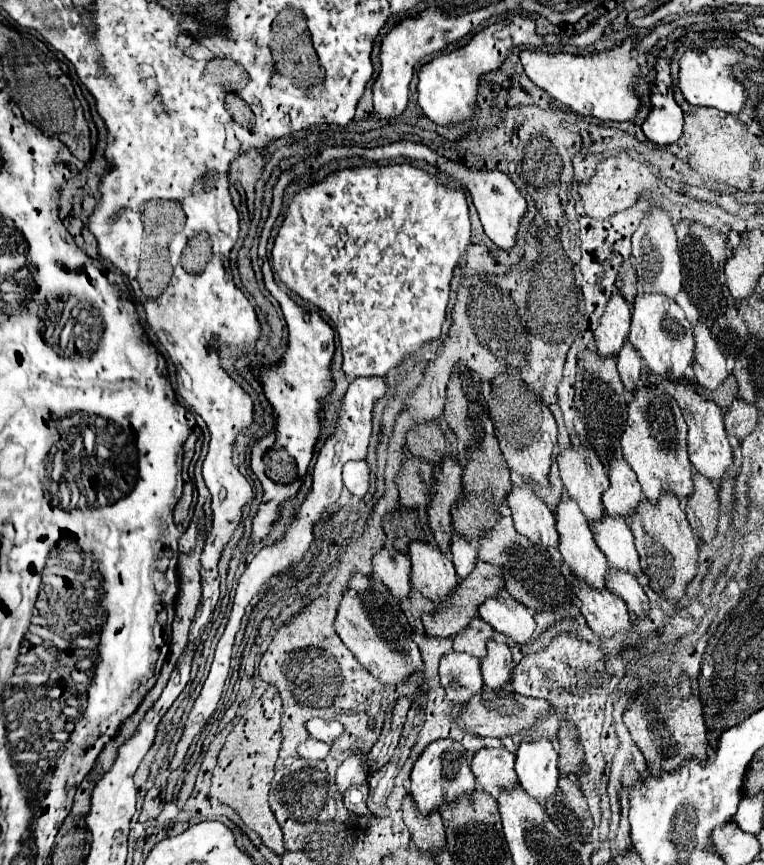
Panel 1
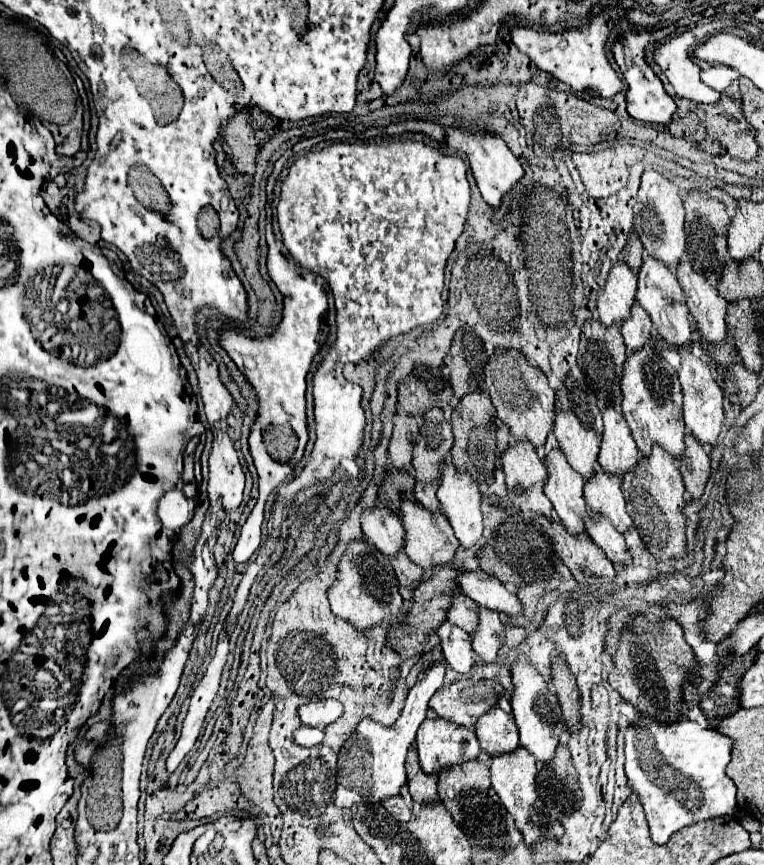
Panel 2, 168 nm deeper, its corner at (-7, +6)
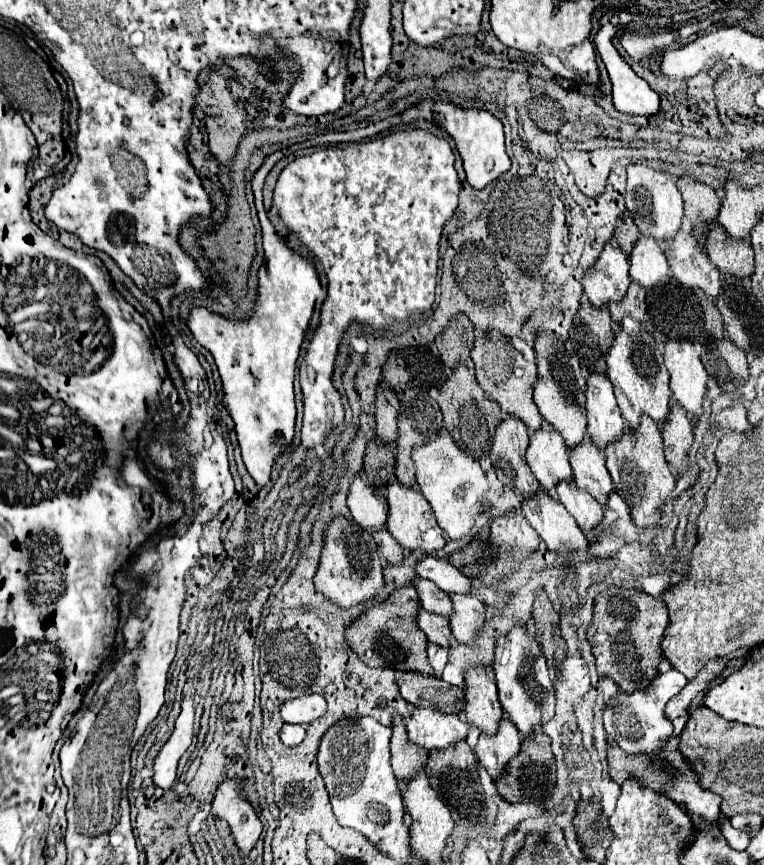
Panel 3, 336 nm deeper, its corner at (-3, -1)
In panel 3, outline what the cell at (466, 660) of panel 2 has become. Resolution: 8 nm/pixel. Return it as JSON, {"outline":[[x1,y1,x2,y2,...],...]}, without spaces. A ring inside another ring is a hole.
{"outline":[[419,608,417,626,427,634,429,642,435,642,439,646,449,648,449,644,453,640,453,634,449,630,449,620,445,616,439,616,439,614,433,614,433,612,427,612,427,610]]}

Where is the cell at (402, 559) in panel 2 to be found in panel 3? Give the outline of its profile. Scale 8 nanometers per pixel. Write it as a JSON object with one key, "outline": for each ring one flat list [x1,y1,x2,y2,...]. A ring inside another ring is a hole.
{"outline":[[385,526,379,528,379,530,373,530,371,534,373,534,373,538,375,538,377,546,379,546,381,556,383,556,387,562,391,562,391,564,399,564,399,562,403,560,403,550,401,550,399,542,387,532]]}

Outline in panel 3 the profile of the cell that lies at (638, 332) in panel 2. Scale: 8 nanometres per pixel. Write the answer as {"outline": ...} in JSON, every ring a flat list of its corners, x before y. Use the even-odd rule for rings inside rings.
{"outline":[[631,282,629,290,625,294,625,300,611,302,609,310,611,310,611,318,615,324,619,324,625,314,633,316,635,320,643,320,643,316,645,316,645,290,641,286,637,286,637,282]]}

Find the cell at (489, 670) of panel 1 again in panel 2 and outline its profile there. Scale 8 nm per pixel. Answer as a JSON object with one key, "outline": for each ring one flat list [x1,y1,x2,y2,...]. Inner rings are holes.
{"outline":[[479,609,479,627,473,633,473,649,483,663,497,663,499,649,503,647,505,631,497,611]]}

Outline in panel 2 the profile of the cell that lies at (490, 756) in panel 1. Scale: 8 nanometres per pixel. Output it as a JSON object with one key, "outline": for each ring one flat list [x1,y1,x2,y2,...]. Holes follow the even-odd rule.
{"outline":[[493,707,487,715,477,721,475,735,479,739,481,749,489,757,513,753,519,747,515,721,511,721,511,717,501,707]]}

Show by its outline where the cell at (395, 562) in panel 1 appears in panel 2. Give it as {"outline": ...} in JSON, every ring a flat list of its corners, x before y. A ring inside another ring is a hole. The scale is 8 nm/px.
{"outline":[[385,507,369,509,361,515,363,533,373,545,387,557,393,559,405,547,405,529,401,519]]}

